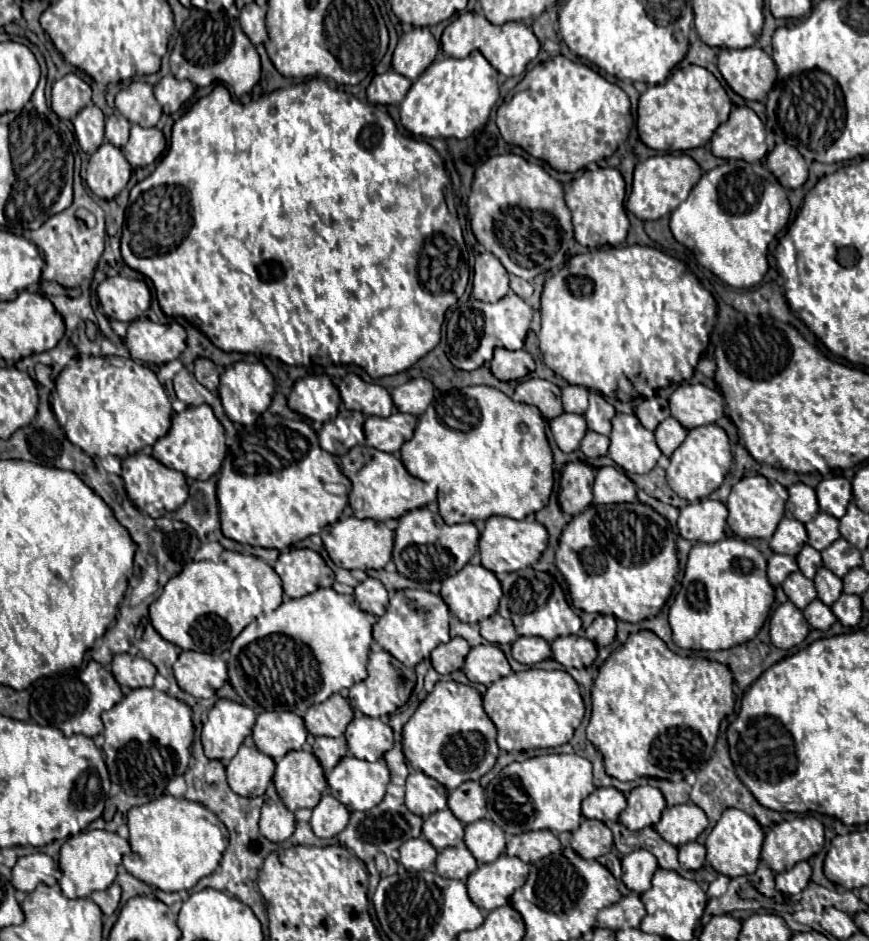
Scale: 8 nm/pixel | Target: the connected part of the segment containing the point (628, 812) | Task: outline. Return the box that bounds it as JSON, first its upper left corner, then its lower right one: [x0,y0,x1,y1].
[620,785,666,831]

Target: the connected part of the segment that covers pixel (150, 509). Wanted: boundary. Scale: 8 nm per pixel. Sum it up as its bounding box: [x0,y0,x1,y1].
[122,453,188,519]

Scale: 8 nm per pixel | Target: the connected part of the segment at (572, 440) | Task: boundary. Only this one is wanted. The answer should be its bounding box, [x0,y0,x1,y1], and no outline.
[550,413,588,453]

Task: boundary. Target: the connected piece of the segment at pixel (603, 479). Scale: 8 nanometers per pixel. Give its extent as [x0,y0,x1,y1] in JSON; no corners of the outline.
[594,467,636,503]

